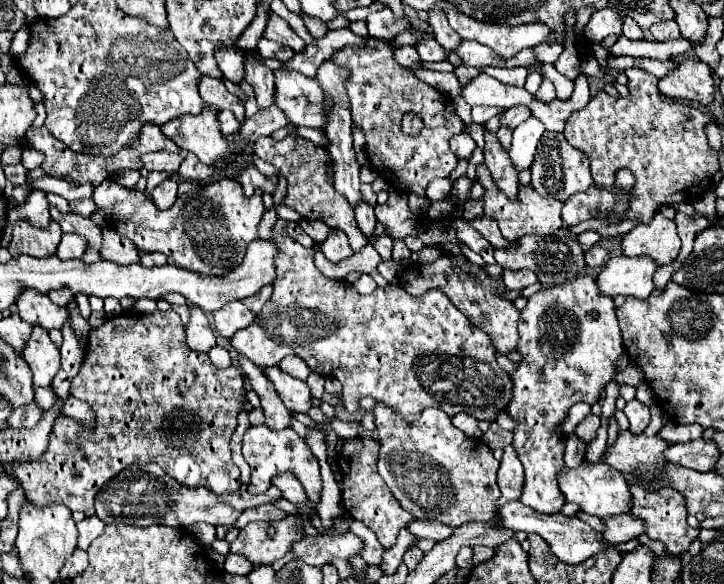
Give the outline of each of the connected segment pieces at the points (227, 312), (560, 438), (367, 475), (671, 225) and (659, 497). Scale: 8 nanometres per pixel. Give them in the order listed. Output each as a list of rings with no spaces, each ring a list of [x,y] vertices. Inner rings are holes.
[[[234,299],[228,301],[220,311],[214,313],[214,323],[216,323],[216,331],[218,335],[222,335],[224,339],[230,339],[236,331],[240,331],[242,327],[248,327],[254,319],[254,313],[248,311],[244,307],[242,301]]]
[[[588,273],[578,275],[574,281],[552,285],[548,289],[534,293],[528,299],[528,305],[520,311],[518,333],[520,333],[520,341],[518,341],[516,351],[520,353],[522,359],[520,363],[516,363],[516,369],[510,373],[514,387],[512,387],[512,399],[504,411],[510,419],[516,421],[516,427],[512,429],[514,433],[512,445],[526,473],[524,495],[520,501],[540,513],[552,515],[552,513],[560,513],[562,505],[566,503],[558,487],[558,473],[562,471],[564,441],[568,435],[560,431],[560,425],[566,421],[568,409],[572,405],[576,403],[594,405],[600,401],[600,393],[604,385],[608,385],[616,377],[618,373],[616,363],[624,355],[622,333],[618,327],[614,301],[600,293],[596,279]]]
[[[372,437],[342,439],[342,449],[338,453],[338,465],[340,465],[342,477],[344,477],[342,481],[346,487],[342,493],[342,501],[344,501],[346,511],[356,521],[362,521],[370,531],[374,531],[378,541],[388,549],[396,543],[400,529],[408,527],[408,523],[412,523],[414,517],[400,507],[398,499],[394,499],[392,491],[388,491],[388,485],[380,479],[380,475],[376,471],[378,451],[380,451],[380,443]]]
[[[660,211],[650,223],[638,223],[630,233],[622,237],[622,253],[626,257],[648,255],[656,265],[670,263],[680,251],[680,237],[676,233],[676,223],[666,219]]]
[[[632,487],[632,509],[630,509],[636,517],[644,519],[646,523],[646,535],[654,541],[664,543],[666,551],[672,555],[680,555],[686,553],[690,543],[694,539],[698,539],[700,531],[690,527],[686,523],[686,503],[684,503],[684,495],[680,495],[680,491],[676,489],[660,489],[660,491],[646,491],[642,487]]]

